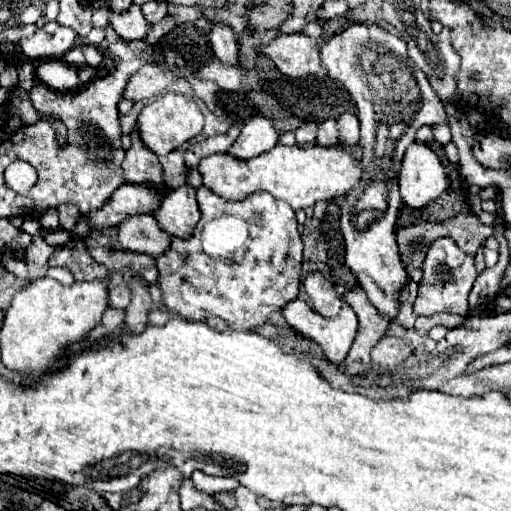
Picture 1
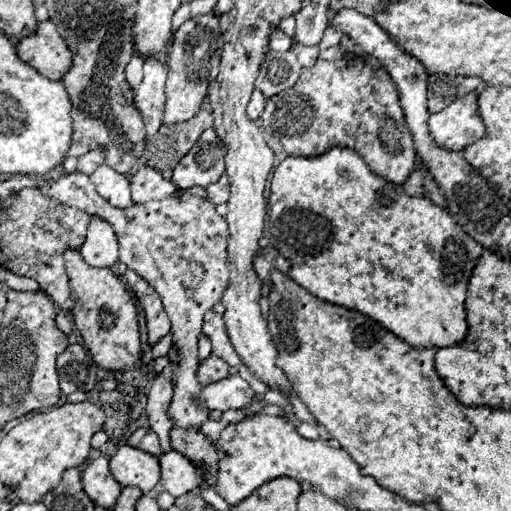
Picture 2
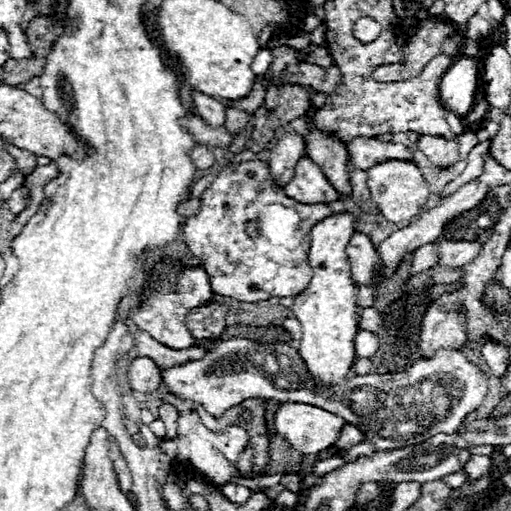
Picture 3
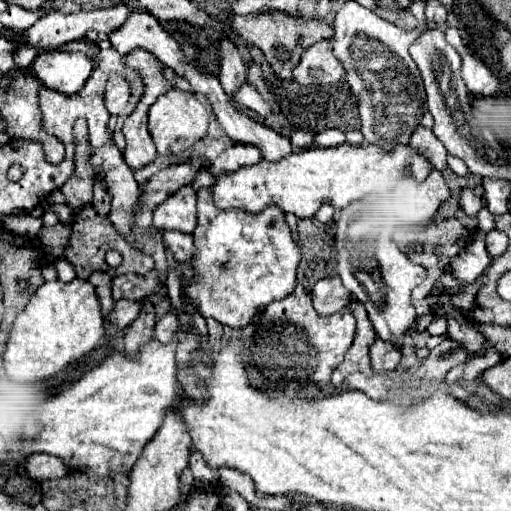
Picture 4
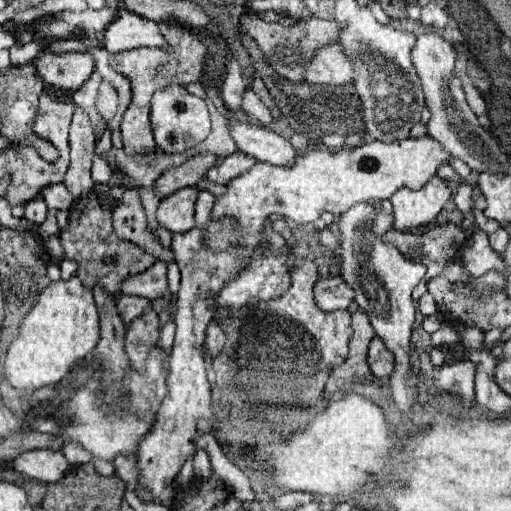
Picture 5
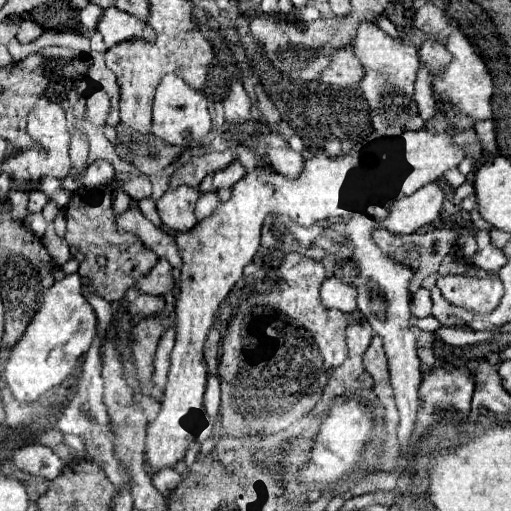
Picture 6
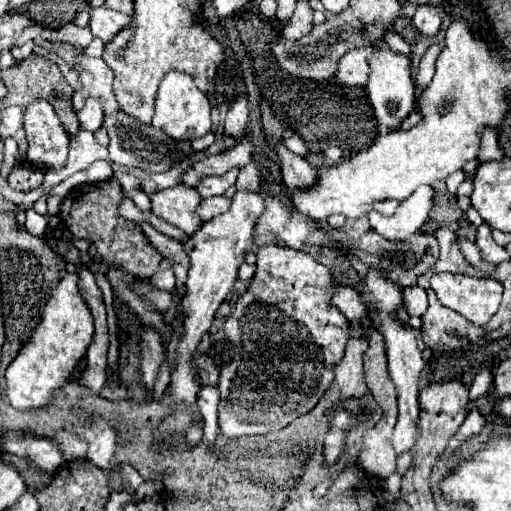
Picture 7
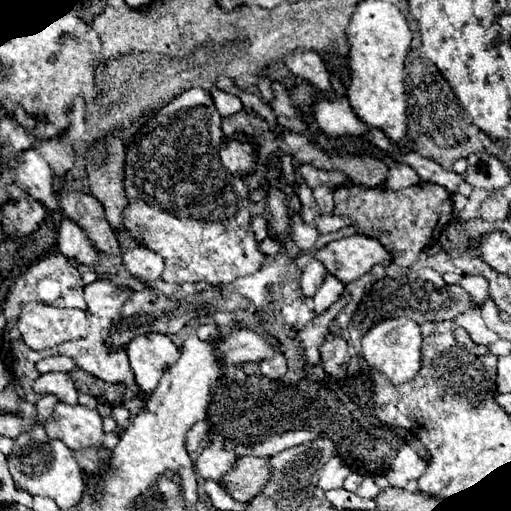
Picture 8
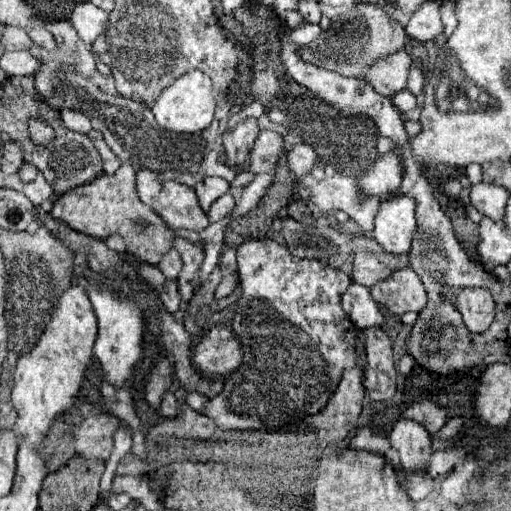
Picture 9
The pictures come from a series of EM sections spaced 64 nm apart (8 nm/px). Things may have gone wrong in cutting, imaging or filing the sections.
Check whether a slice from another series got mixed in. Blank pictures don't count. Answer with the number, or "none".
2

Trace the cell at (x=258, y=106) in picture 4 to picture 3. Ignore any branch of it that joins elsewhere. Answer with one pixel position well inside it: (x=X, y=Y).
(x=424, y=258)

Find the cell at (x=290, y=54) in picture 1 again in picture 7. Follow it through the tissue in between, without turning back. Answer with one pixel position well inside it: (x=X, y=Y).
(x=355, y=67)

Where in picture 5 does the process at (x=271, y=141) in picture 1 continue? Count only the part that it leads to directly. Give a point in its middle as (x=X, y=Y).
(x=230, y=166)

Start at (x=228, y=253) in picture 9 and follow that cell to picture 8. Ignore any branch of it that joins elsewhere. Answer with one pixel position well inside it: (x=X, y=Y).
(x=270, y=245)

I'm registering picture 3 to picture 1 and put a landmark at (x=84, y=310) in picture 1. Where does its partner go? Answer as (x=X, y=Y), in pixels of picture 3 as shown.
(x=222, y=79)

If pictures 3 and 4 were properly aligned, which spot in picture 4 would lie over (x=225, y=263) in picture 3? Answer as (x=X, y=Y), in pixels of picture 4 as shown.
(x=267, y=285)

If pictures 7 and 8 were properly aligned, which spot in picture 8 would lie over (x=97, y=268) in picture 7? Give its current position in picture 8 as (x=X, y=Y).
(x=386, y=164)

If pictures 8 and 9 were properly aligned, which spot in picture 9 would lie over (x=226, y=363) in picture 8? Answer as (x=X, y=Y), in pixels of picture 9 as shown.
(x=336, y=178)

